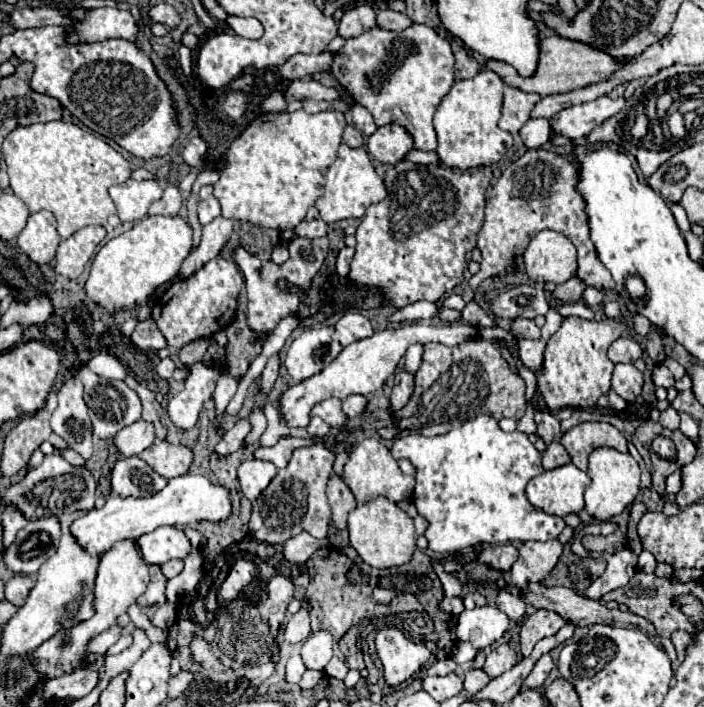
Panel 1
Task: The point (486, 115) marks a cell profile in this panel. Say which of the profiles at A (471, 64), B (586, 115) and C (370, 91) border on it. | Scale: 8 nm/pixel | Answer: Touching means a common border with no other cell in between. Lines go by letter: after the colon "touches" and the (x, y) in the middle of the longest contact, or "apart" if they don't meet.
A: touches (469, 77)
B: apart
C: touches (434, 112)

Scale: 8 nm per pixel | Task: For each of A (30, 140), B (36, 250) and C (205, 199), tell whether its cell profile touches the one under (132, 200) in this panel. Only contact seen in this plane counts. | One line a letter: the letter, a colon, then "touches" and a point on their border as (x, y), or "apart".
A: touches (109, 193)
B: apart
C: apart

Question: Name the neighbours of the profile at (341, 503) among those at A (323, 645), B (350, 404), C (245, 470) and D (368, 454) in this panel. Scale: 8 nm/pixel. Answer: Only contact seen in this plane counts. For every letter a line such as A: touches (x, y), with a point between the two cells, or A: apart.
A: apart
B: apart
C: apart
D: touches (349, 488)

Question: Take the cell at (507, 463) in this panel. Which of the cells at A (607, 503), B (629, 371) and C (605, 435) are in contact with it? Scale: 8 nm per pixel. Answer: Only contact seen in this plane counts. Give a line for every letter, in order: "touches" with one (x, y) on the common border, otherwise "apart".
A: apart
B: apart
C: apart

